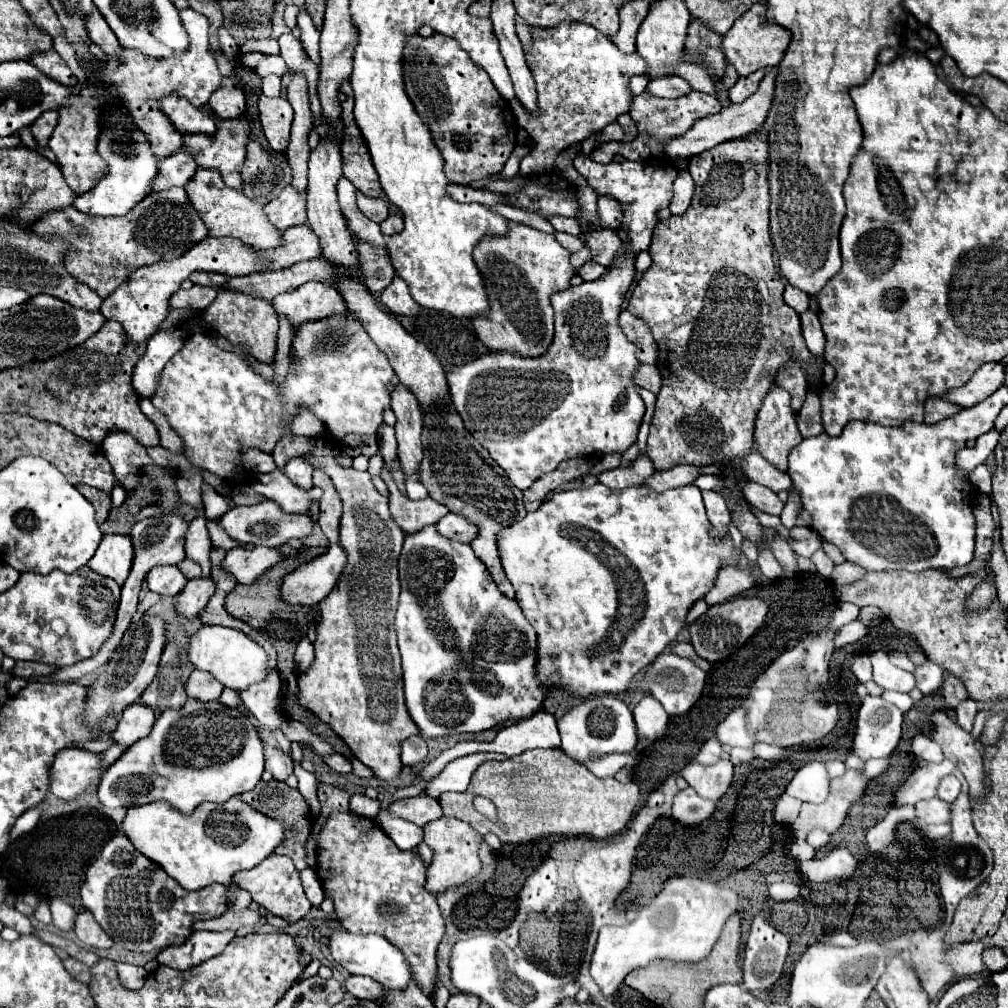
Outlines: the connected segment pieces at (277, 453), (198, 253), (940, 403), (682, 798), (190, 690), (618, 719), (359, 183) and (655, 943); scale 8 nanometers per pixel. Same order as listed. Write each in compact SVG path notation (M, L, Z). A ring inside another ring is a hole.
M288 434L288 436L284 436L284 438L276 444L276 448L274 448L274 452L272 452L272 458L274 458L276 466L282 470L288 460L292 460L292 458L296 458L296 456L306 456L306 454L310 454L310 452L314 450L314 446L316 446L316 440L314 440L314 438Z
M208 236L200 244L196 244L192 250L188 250L184 256L170 260L168 264L152 264L148 268L140 268L140 272L132 272L132 276L128 276L128 280L120 284L116 292L112 292L112 296L104 298L100 312L106 320L116 320L122 324L128 342L142 346L162 326L162 322L166 320L170 312L170 304L168 304L170 296L178 292L180 282L184 282L192 272L196 270L220 272L220 274L226 274L228 278L234 278L234 276L264 272L268 264L270 264L270 258L266 258L260 250L246 246L242 240Z
M928 398L924 404L924 422L934 424L934 422L940 422L942 418L954 416L956 412L960 412L960 410L954 404L948 404L942 398Z
M686 788L686 790L676 794L674 806L672 806L672 816L680 824L692 826L692 824L702 824L704 820L708 820L714 810L716 810L716 802L714 800L698 796L694 788Z
M194 670L188 678L188 684L186 684L186 694L188 698L198 698L198 700L218 700L220 694L222 694L224 686L208 672L200 672L200 670Z
M594 696L582 702L580 706L574 706L570 712L566 712L558 720L558 730L562 736L562 750L568 752L568 756L580 764L586 760L596 760L606 754L628 754L634 750L638 736L632 712L628 706L618 700L616 696Z
M344 82L340 88L346 94L346 100L342 103L341 117L344 122L344 136L341 143L342 173L362 194L380 198L382 186L378 182L378 174L372 166L370 152L366 148L366 142L354 122L352 116L352 88L350 82Z
M674 876L664 884L660 894L638 912L634 922L600 928L590 974L602 994L612 996L628 972L644 968L652 960L700 962L710 954L726 920L736 912L740 912L740 896L734 890L694 876Z

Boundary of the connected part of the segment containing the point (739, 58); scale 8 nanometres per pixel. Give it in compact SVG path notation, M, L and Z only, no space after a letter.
M754 4L722 36L722 54L736 68L736 72L740 76L748 76L748 74L752 74L760 68L776 66L780 62L780 56L784 56L784 48L788 48L788 40L790 40L788 30L766 22L766 6L764 4Z

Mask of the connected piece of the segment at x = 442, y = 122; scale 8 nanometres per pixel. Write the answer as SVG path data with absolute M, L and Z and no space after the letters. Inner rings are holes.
M414 36L404 48L406 92L430 128L444 156L444 172L452 184L472 184L502 172L516 146L516 120L510 104L498 94L490 76L478 68L460 44L448 36Z

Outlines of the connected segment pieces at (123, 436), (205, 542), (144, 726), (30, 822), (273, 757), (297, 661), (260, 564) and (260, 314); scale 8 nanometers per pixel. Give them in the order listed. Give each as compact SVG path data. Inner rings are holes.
M108 432L102 440L102 450L112 464L116 480L130 492L138 484L138 476L144 464L152 464L146 448L128 432Z
M200 514L190 522L190 528L186 532L186 558L194 560L202 566L202 576L204 577L211 575L211 561L208 558L210 550L212 550L212 542L208 536L206 518Z
M136 702L130 704L120 718L120 724L116 728L116 732L112 732L112 738L122 744L122 746L132 746L134 742L138 742L140 738L146 738L154 726L156 714L150 706Z
M36 806L36 808L28 810L24 816L20 816L20 818L16 820L14 828L10 830L10 842L14 842L14 840L16 840L18 836L22 836L22 834L34 830L36 824L40 822L40 818L42 818L42 812L44 812L44 810L42 810L40 806Z
M264 744L264 756L266 756L266 770L274 776L274 780L284 782L290 774L292 774L292 758L288 754L284 754L280 748L272 746L272 744Z
M304 638L298 648L296 648L296 654L294 654L294 672L298 676L302 676L314 662L314 646L308 638Z
M236 546L234 550L226 552L224 568L236 576L240 584L252 584L256 582L268 568L280 564L284 560L284 554L278 548L268 546L256 546L252 550L244 550L242 546Z
M220 288L216 300L202 312L202 320L206 326L222 334L228 342L242 344L250 348L250 352L260 360L272 364L274 354L276 354L276 332L278 332L278 318L276 310L272 308L270 302L262 300L260 296L254 294L244 294L236 292L230 288Z

